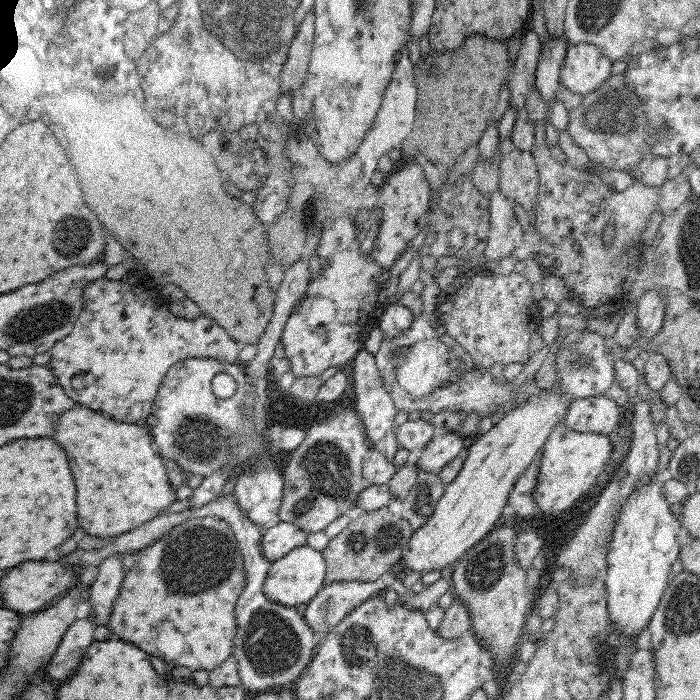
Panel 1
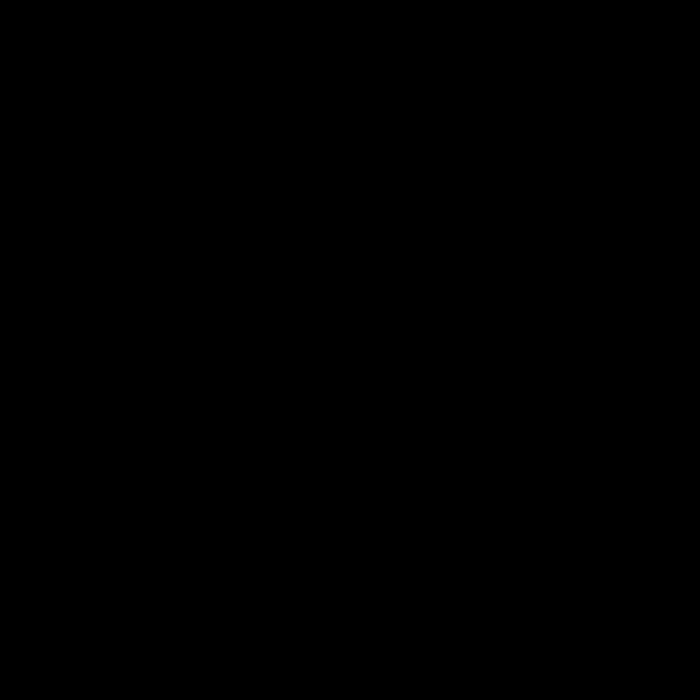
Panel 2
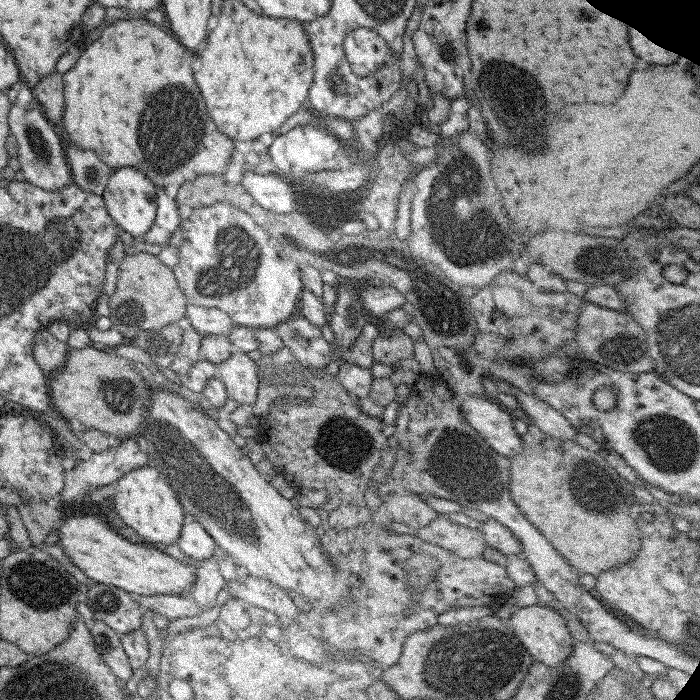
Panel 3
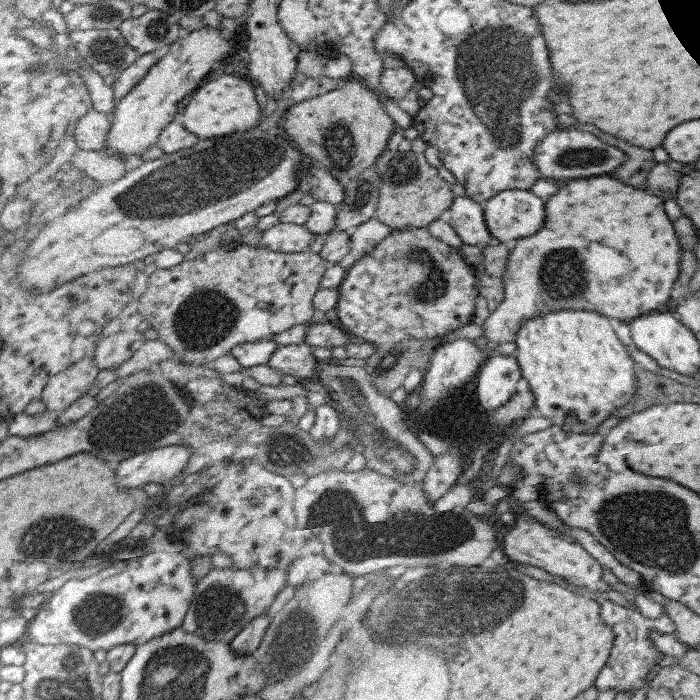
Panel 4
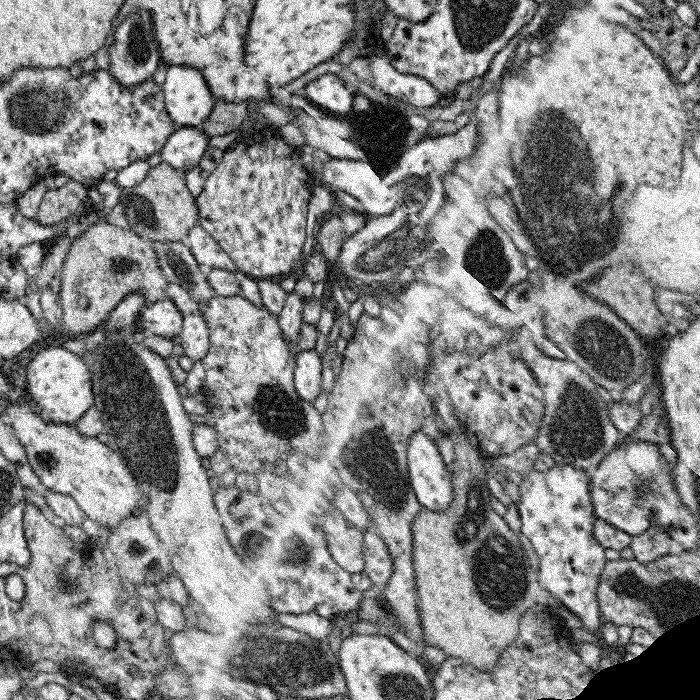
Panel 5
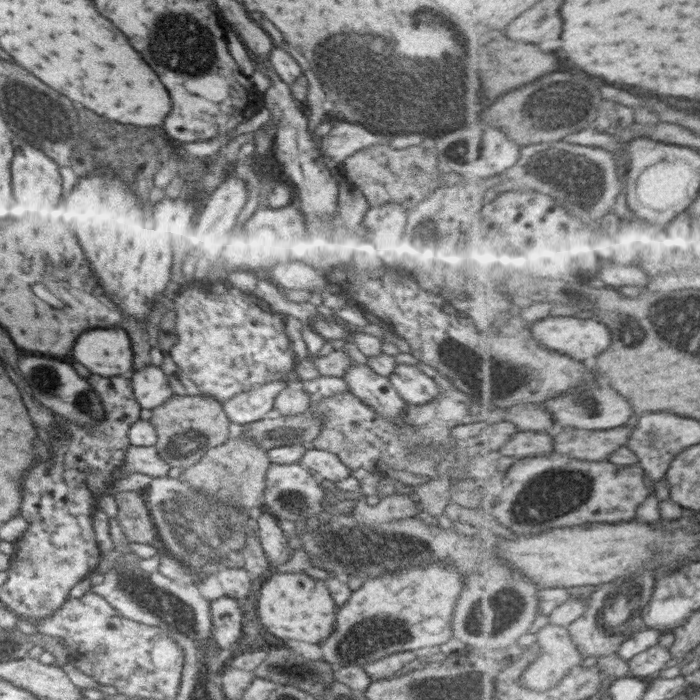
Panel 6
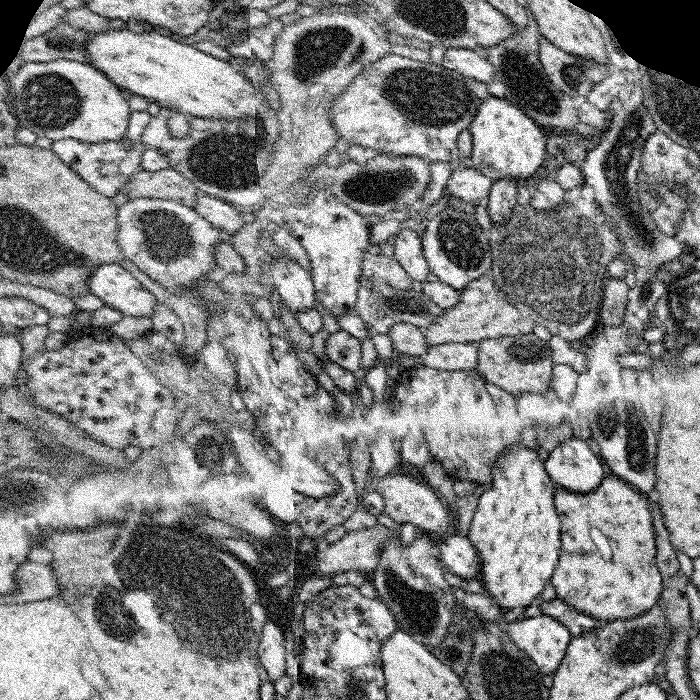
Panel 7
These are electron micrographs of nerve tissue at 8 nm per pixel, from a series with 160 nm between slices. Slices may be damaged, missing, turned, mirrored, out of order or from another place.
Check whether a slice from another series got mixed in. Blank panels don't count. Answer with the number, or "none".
none

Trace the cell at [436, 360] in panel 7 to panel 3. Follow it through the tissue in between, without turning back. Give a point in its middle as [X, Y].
[207, 321]

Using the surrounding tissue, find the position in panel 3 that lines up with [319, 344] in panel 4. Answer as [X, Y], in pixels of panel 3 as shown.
[325, 328]

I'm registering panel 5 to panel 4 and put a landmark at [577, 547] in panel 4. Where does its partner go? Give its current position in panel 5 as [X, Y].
[505, 62]

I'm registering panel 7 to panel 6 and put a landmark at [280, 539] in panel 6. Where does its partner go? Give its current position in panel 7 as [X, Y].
[491, 224]

